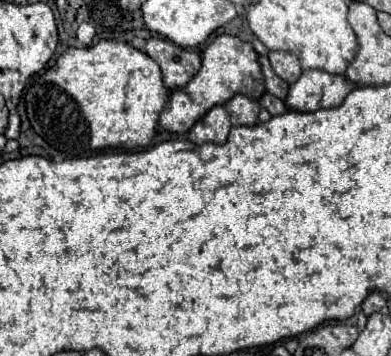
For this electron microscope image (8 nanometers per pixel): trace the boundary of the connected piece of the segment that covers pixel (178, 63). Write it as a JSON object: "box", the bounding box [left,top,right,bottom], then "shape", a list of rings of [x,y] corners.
{"box":[145,37,201,89],"shape":[[[153,37],[147,41],[145,53],[157,61],[163,71],[163,81],[167,89],[181,89],[201,67],[199,51],[179,47],[163,37]]]}

